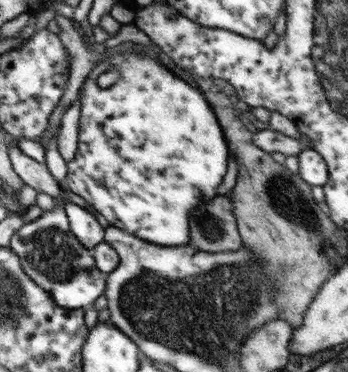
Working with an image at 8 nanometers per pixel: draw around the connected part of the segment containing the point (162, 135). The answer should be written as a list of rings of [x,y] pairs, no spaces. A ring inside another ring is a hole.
[[[140,46],[133,51],[127,51],[123,55],[109,54],[109,57],[99,62],[89,73],[84,85],[79,92],[81,97],[78,148],[73,160],[67,162],[67,176],[64,186],[68,191],[77,193],[92,205],[113,227],[118,227],[127,233],[138,236],[139,239],[155,243],[162,246],[179,246],[191,243],[191,235],[189,235],[189,211],[195,209],[195,206],[203,202],[207,202],[207,198],[217,196],[217,186],[221,184],[225,172],[229,165],[229,148],[227,146],[223,131],[217,121],[214,109],[205,99],[205,96],[192,87],[187,81],[183,81],[181,77],[177,77],[156,54],[144,49]],[[118,66],[121,70],[119,79],[110,87],[101,88],[97,79],[112,68]]]

